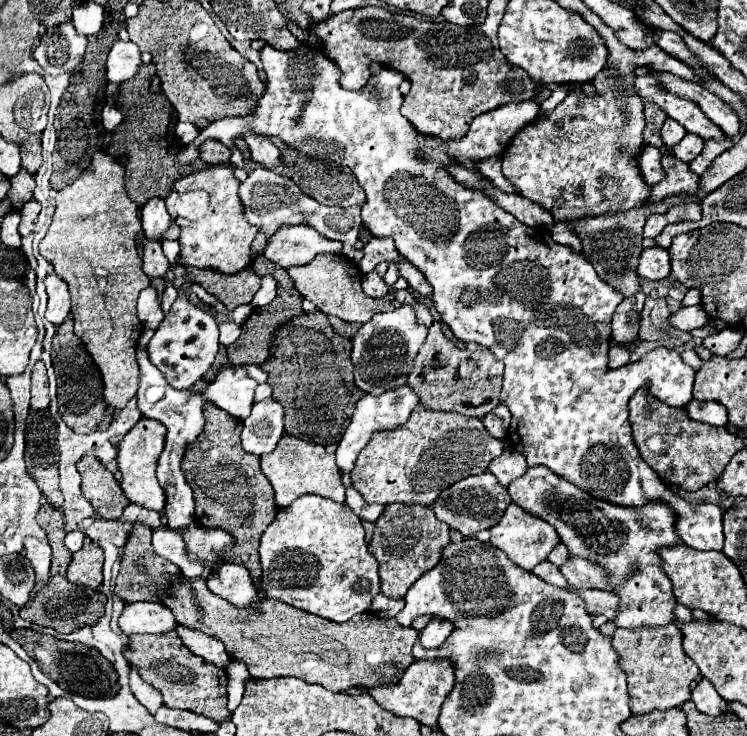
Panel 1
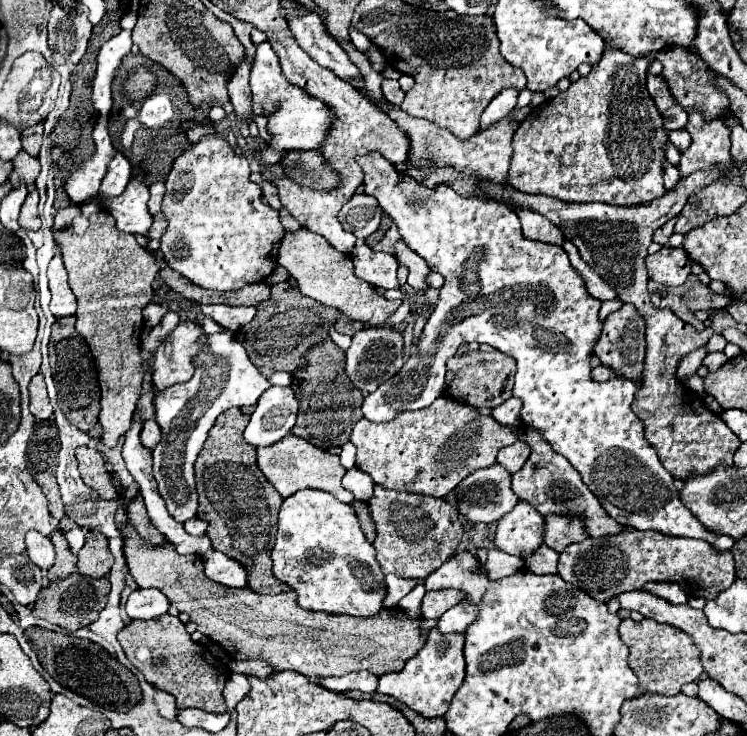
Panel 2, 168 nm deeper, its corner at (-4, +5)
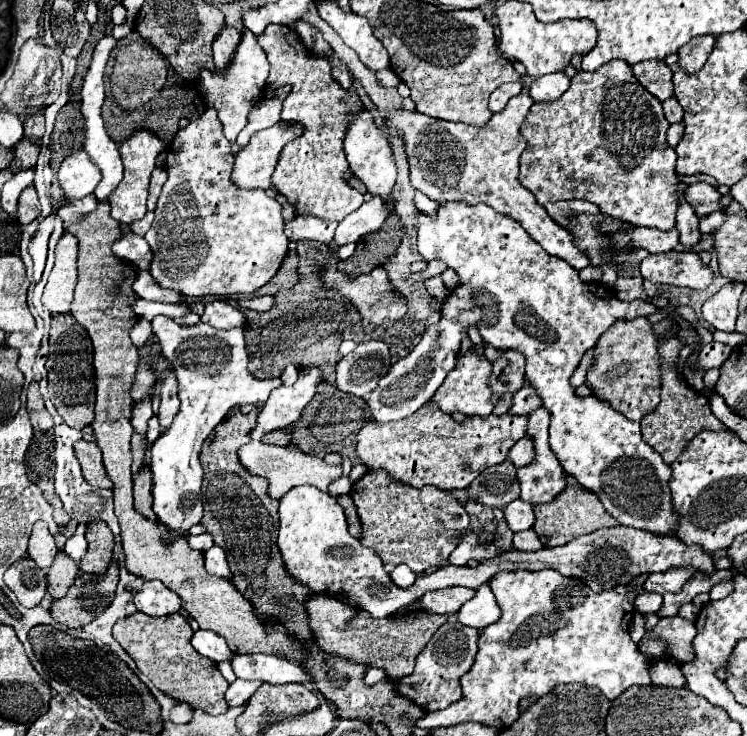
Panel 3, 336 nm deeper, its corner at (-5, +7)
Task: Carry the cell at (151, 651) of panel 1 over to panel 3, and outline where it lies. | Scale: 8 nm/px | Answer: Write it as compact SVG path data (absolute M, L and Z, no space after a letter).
M133 613L125 619L119 619L113 625L113 637L137 663L139 671L151 679L151 683L161 689L165 695L189 703L193 709L203 709L209 715L221 715L229 709L225 701L225 691L229 683L219 673L217 665L207 657L201 657L191 645L193 629L183 615L163 615L149 617L145 613Z

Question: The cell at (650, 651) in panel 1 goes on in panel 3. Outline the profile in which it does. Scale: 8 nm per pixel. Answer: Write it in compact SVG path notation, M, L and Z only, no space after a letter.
M661 617L659 623L649 629L645 635L659 637L667 641L663 657L675 665L683 665L683 661L693 661L693 637L697 635L695 623L683 617Z

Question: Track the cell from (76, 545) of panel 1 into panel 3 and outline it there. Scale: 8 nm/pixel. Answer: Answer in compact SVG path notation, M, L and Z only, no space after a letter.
M83 525L77 527L77 533L67 539L63 551L69 553L69 557L75 559L75 561L79 561L79 559L85 555L85 551L87 551L87 539L85 539L85 529L83 529Z

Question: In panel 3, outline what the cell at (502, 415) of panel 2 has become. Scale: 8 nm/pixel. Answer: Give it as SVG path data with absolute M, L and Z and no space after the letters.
M525 385L523 389L519 389L513 395L513 409L509 409L509 413L511 415L529 415L539 407L541 407L541 399L537 397L535 389L529 389L529 385Z

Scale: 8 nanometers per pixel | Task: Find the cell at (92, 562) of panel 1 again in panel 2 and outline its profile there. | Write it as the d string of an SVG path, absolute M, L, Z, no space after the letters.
M90 531L86 543L78 553L78 571L86 577L104 577L114 563L112 553L108 551L108 539L100 531Z

